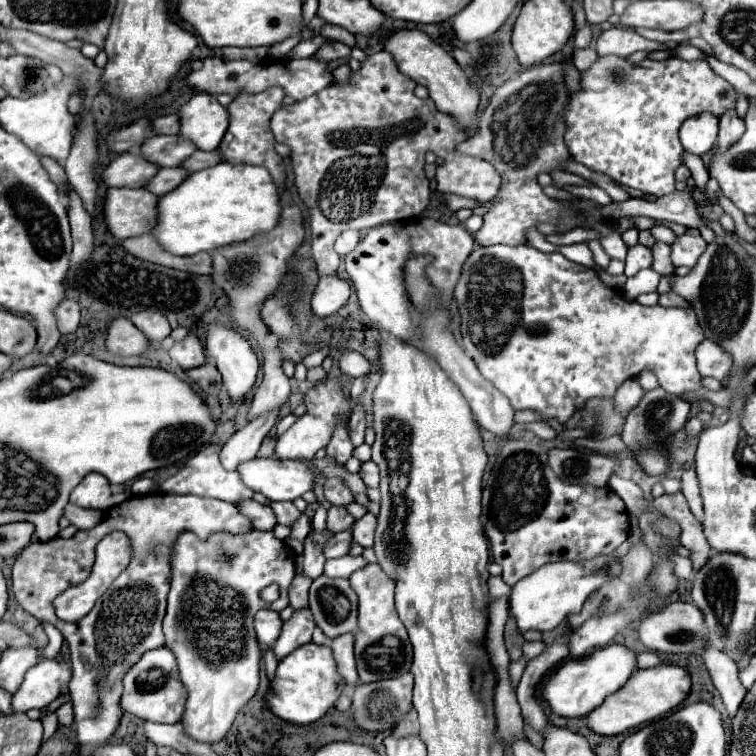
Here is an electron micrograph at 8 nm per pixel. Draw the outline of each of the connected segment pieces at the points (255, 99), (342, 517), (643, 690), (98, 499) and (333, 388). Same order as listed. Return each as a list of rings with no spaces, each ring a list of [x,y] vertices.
[[[269,87],[255,95],[239,95],[227,109],[229,109],[229,129],[219,145],[219,151],[223,153],[223,161],[227,163],[247,163],[247,165],[261,165],[267,167],[269,173],[275,177],[277,185],[285,183],[285,171],[283,171],[283,159],[273,149],[275,137],[269,129],[271,115],[283,105],[285,91],[281,87]]]
[[[331,507],[327,511],[327,529],[331,533],[339,533],[339,531],[347,531],[351,527],[353,517],[347,513],[347,509],[335,509]]]
[[[659,665],[651,669],[639,669],[631,675],[631,681],[619,693],[613,693],[607,697],[607,703],[603,703],[599,709],[591,711],[587,715],[589,727],[599,735],[619,735],[627,729],[639,727],[641,723],[653,721],[671,709],[675,709],[691,691],[691,677],[683,667],[677,665]]]
[[[91,473],[87,475],[73,491],[71,491],[71,505],[79,505],[79,507],[87,507],[87,509],[109,509],[111,507],[111,487],[109,481],[99,475],[99,473]]]
[[[327,377],[323,383],[317,383],[305,397],[305,405],[307,405],[307,413],[299,417],[299,421],[287,429],[281,437],[277,437],[277,445],[275,445],[275,457],[281,461],[287,459],[295,459],[295,461],[311,461],[315,457],[315,453],[323,447],[327,447],[331,433],[335,429],[335,419],[337,415],[345,415],[351,411],[349,399],[345,397],[341,383],[333,377]]]

